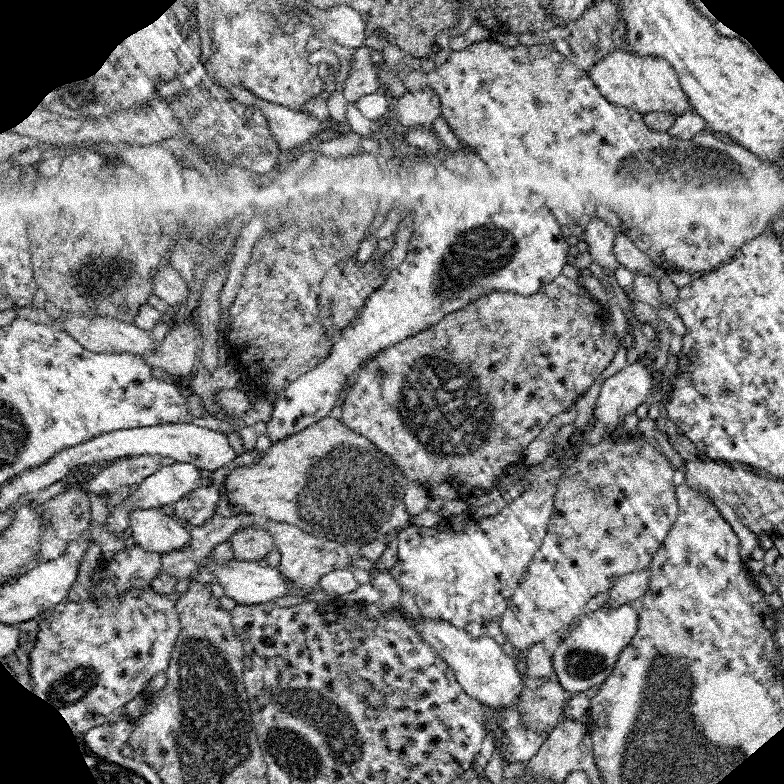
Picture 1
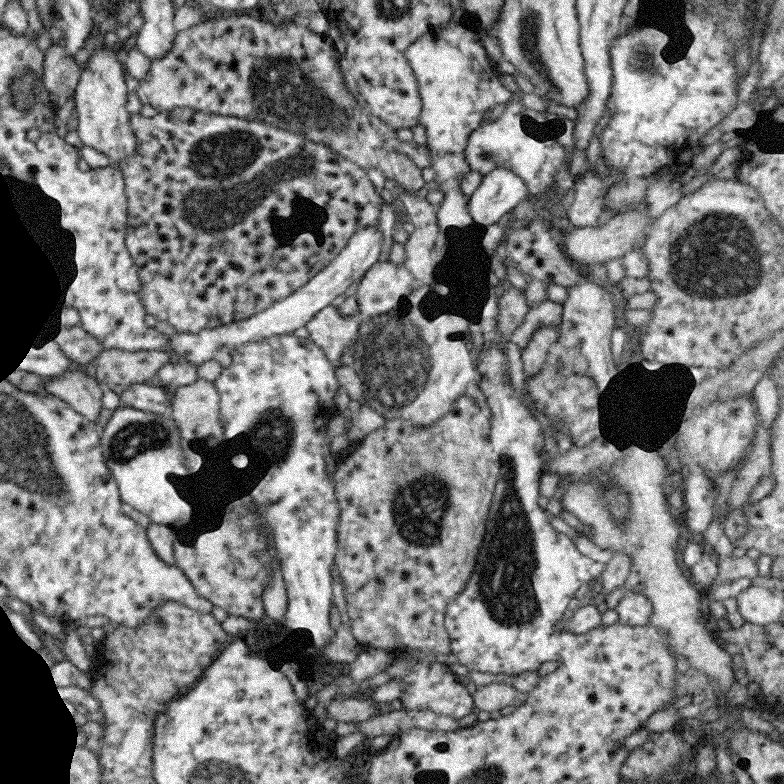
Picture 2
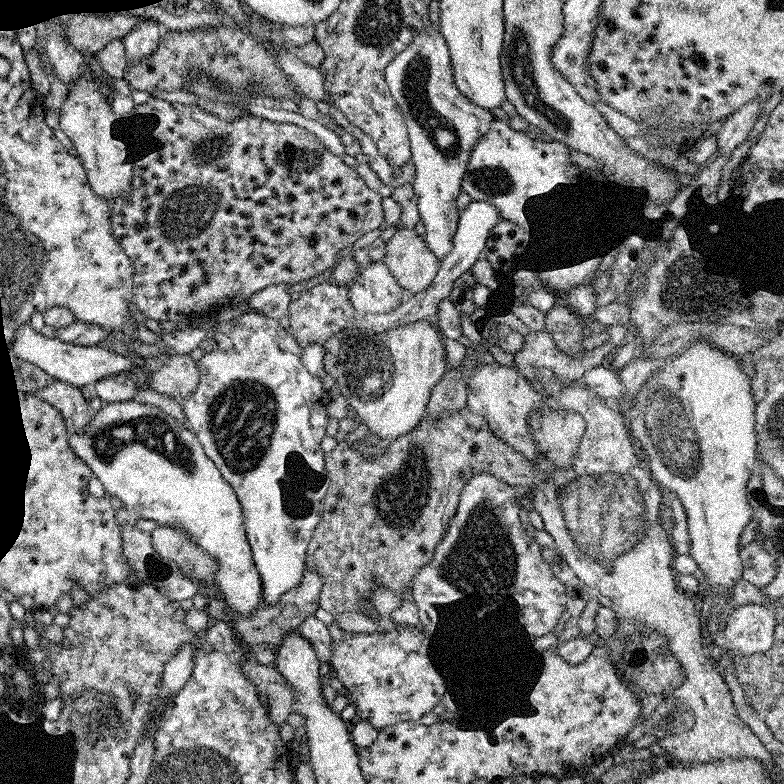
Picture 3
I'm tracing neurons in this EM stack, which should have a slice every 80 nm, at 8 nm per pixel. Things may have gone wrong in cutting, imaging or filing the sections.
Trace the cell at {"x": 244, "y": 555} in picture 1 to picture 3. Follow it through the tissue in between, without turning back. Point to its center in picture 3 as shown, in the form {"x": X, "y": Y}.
{"x": 406, "y": 257}

